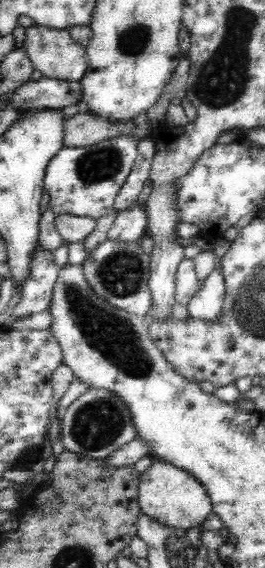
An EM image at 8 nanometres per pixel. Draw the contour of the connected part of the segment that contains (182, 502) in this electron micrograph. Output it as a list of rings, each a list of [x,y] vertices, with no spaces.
[[[152,459],[150,467],[141,473],[137,502],[141,513],[162,525],[176,529],[199,527],[211,513],[211,501],[206,487],[185,469],[178,469],[169,461]]]

